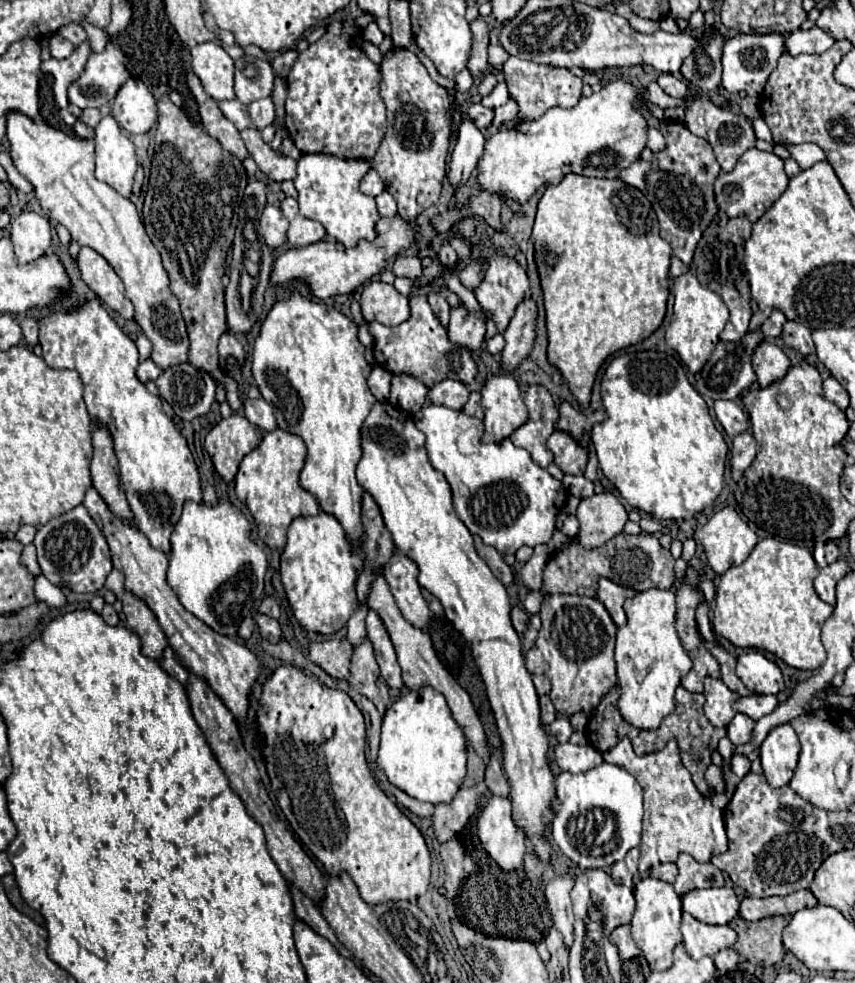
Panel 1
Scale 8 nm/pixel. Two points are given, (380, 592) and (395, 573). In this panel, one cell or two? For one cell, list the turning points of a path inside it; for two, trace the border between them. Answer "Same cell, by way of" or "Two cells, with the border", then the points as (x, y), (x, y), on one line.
Two cells, with the border (383, 568), (383, 574), (391, 587), (391, 592), (395, 597), (399, 610), (401, 610), (401, 614), (413, 626), (427, 631)

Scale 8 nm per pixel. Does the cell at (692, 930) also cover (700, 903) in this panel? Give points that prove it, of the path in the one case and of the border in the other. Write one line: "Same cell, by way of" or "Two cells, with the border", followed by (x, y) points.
Two cells, with the border (684, 911), (691, 914), (691, 916), (699, 920), (699, 922), (704, 922), (705, 924), (729, 925)

